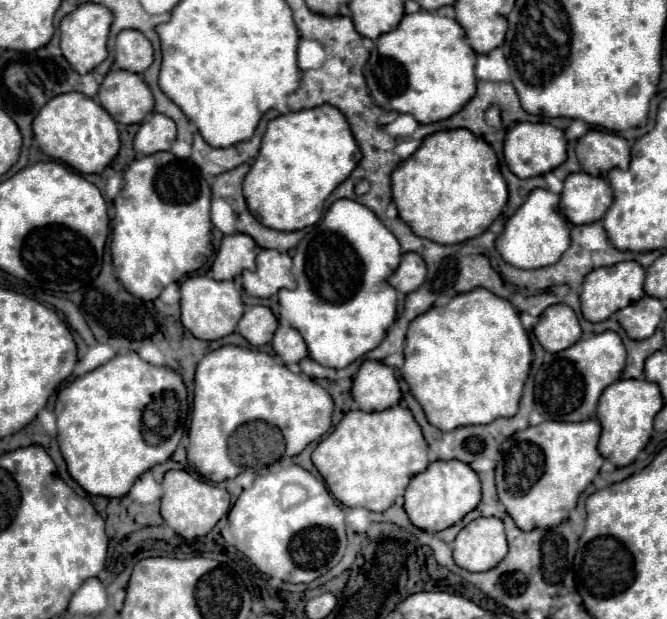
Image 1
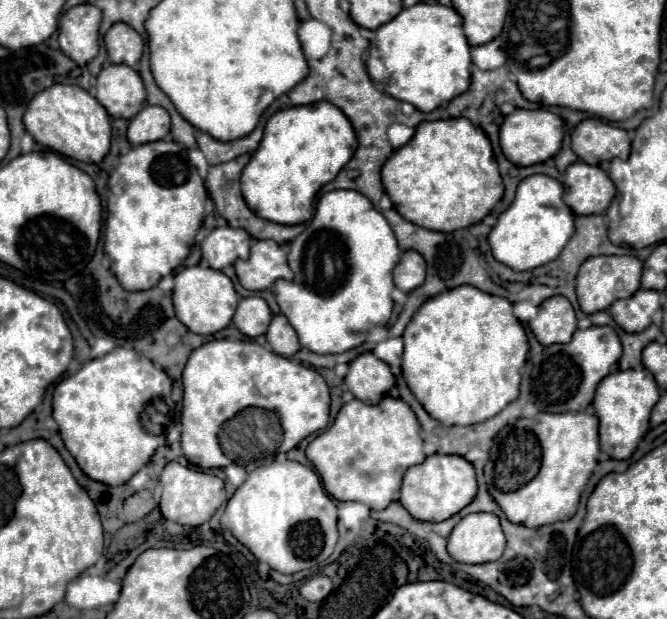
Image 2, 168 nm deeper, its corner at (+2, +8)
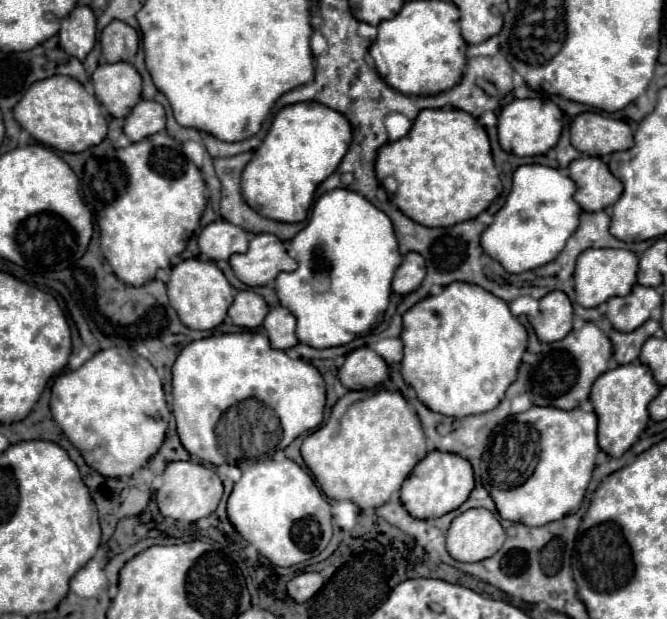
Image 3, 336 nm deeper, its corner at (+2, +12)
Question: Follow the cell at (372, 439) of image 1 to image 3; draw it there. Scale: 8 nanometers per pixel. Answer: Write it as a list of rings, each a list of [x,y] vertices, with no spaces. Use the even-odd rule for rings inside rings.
[[[360,390],[348,392],[342,396],[326,424],[306,436],[302,442],[302,458],[310,472],[316,476],[322,492],[332,500],[352,500],[362,510],[378,508],[390,500],[394,492],[400,490],[404,478],[412,472],[412,468],[426,456],[426,436],[422,432],[420,420],[416,412],[408,406],[400,392],[390,390]]]

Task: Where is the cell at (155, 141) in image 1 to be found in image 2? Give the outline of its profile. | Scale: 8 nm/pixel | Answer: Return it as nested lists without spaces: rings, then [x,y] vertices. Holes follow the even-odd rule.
[[[144,106],[128,124],[128,142],[132,146],[162,140],[168,134],[170,134],[170,114],[161,106]]]

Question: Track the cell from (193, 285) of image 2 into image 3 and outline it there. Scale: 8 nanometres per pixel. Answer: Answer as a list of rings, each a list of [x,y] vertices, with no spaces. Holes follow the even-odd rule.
[[[184,260],[172,268],[168,286],[170,306],[178,312],[178,318],[192,330],[212,330],[224,322],[230,304],[234,302],[236,290],[230,286],[222,270],[212,262]]]

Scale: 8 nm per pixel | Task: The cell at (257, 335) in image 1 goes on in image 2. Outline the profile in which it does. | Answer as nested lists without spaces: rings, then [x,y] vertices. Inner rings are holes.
[[[250,296],[250,298],[240,300],[232,322],[242,334],[256,338],[266,332],[270,320],[272,320],[272,312],[270,312],[266,300],[258,298],[258,296]]]

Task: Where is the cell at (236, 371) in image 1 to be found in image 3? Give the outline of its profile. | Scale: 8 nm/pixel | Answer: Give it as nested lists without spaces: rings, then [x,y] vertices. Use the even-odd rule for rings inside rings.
[[[241,330],[237,333],[213,333],[207,338],[202,338],[190,342],[188,346],[182,348],[178,354],[174,366],[172,366],[172,412],[176,416],[176,426],[178,426],[178,436],[182,446],[188,450],[188,454],[196,460],[210,462],[214,466],[222,464],[226,458],[218,452],[218,442],[216,442],[216,422],[220,420],[220,414],[224,414],[234,402],[246,400],[246,398],[258,398],[264,404],[272,406],[274,412],[280,418],[284,436],[278,444],[278,448],[286,448],[290,442],[294,442],[300,434],[310,432],[318,428],[324,420],[324,404],[326,404],[326,386],[322,374],[308,362],[304,360],[292,360],[284,350],[270,348],[270,340],[266,334],[252,332],[252,330]]]

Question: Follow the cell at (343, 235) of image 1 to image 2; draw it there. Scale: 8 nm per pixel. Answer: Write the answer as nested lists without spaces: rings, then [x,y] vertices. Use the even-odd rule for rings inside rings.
[[[332,190],[332,192],[322,194],[322,196],[318,198],[316,214],[314,214],[312,222],[310,222],[308,228],[306,228],[298,238],[294,238],[292,244],[290,244],[288,266],[290,266],[292,272],[294,272],[294,280],[290,280],[290,282],[276,282],[276,284],[272,286],[274,296],[276,296],[276,302],[278,302],[280,310],[282,310],[282,314],[290,320],[292,328],[296,330],[300,344],[302,344],[304,348],[316,352],[316,354],[338,354],[338,352],[346,352],[346,350],[350,350],[350,348],[360,346],[360,344],[366,340],[368,330],[370,330],[372,326],[386,326],[388,320],[390,320],[390,316],[392,316],[392,290],[394,290],[392,270],[394,270],[394,266],[398,264],[400,256],[402,256],[402,250],[400,250],[398,244],[396,244],[396,236],[394,236],[390,224],[388,224],[386,218],[370,204],[370,200],[368,200],[366,196],[362,196],[362,194],[356,192],[356,190]]]

